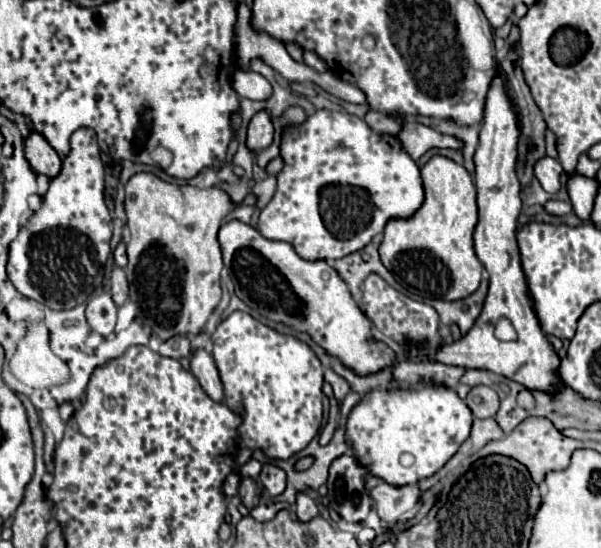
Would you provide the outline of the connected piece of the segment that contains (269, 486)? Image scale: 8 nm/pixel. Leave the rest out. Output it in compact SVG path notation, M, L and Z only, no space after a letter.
M263 465L261 469L261 475L259 475L259 481L263 483L265 491L271 495L271 497L277 497L285 491L285 473L275 467L275 465Z

